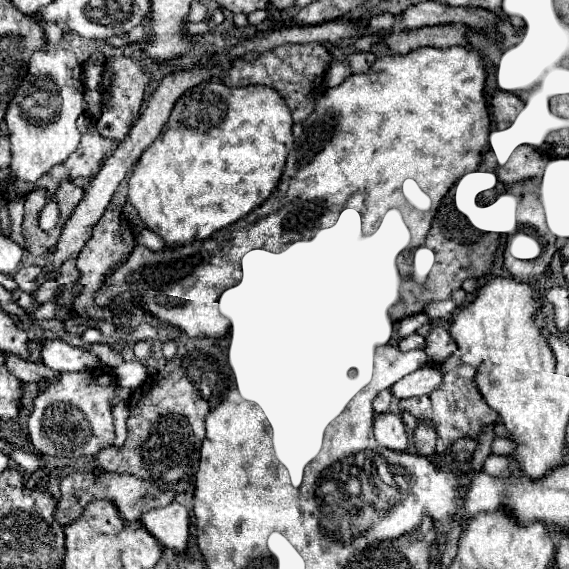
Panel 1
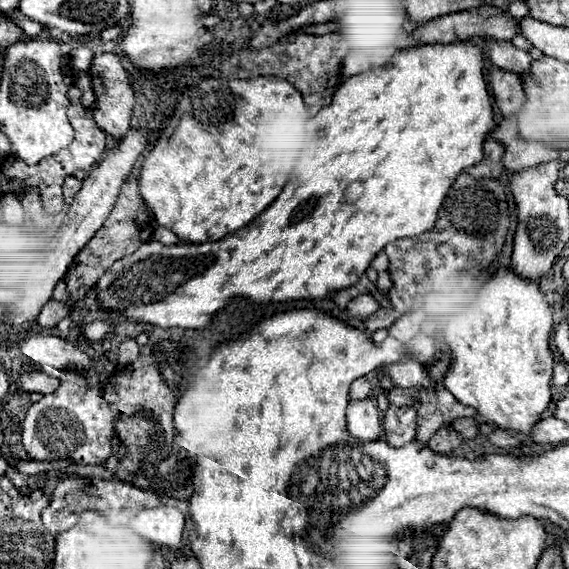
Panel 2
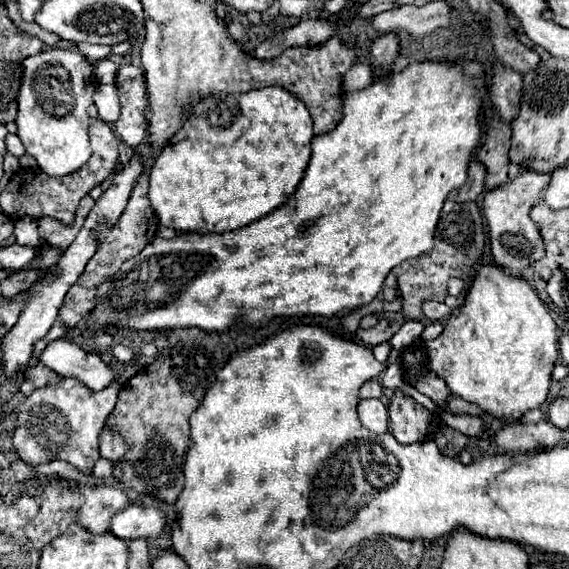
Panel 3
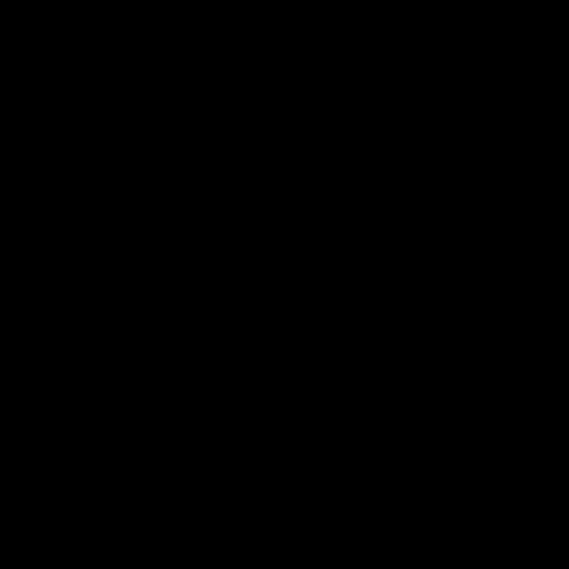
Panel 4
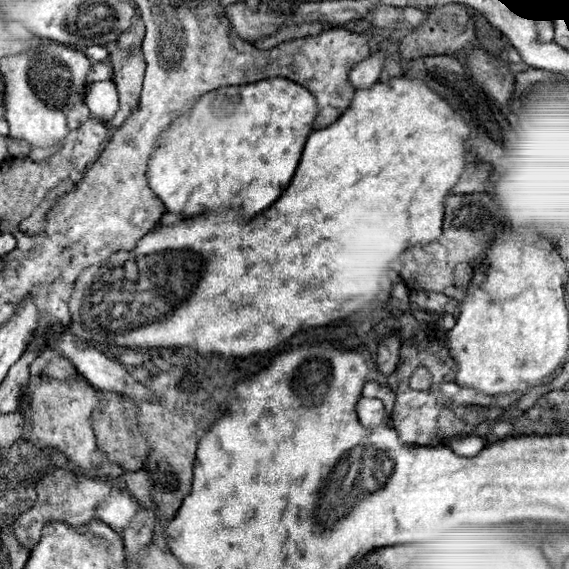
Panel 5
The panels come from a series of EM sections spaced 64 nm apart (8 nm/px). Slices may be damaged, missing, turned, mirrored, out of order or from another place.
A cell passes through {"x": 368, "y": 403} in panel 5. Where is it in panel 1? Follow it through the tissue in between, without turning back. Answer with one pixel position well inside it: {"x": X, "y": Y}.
{"x": 390, "y": 430}

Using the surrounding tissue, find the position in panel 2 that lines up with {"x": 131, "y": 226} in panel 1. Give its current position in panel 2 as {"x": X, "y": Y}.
{"x": 144, "y": 223}

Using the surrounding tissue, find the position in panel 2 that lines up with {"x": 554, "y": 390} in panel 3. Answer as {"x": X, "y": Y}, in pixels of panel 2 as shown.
{"x": 553, "y": 393}

